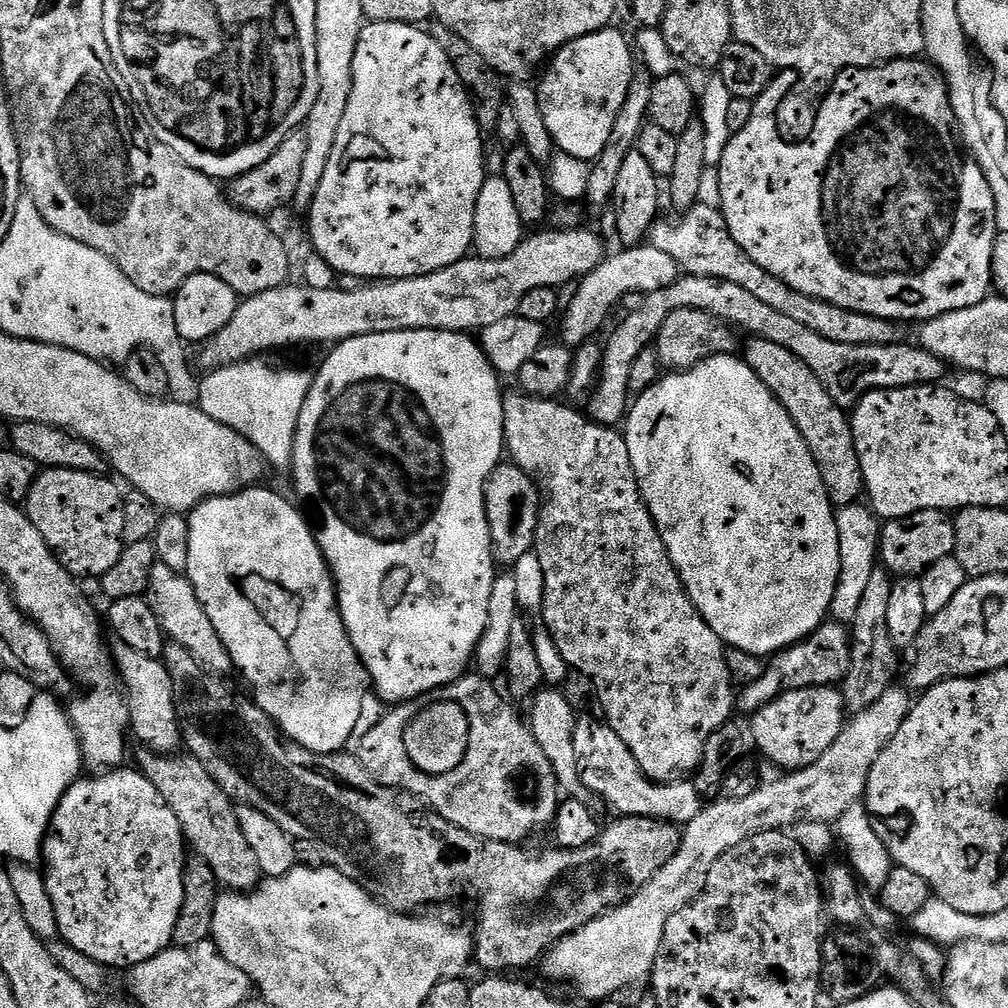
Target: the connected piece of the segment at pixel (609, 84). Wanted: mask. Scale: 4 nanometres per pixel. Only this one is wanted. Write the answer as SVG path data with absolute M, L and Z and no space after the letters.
M609 26L600 32L571 40L565 48L561 48L555 56L551 57L550 63L539 77L541 80L536 93L542 110L542 118L546 118L546 130L550 130L552 143L560 152L595 162L602 154L602 150L606 150L606 142L610 142L614 122L626 102L630 82L638 71L637 65L632 65L632 56L634 60L634 48L629 37L627 40L616 26Z

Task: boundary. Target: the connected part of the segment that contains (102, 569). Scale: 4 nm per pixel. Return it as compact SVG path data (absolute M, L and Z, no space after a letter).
M45 468L37 475L26 501L30 522L34 522L38 534L42 534L48 547L60 557L60 565L77 578L104 576L118 562L126 546L121 485L106 477L69 468Z

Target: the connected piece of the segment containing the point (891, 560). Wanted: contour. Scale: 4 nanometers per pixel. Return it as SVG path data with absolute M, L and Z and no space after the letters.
M922 510L906 518L887 521L880 530L878 560L896 578L919 578L934 562L942 562L956 551L956 521L949 513Z

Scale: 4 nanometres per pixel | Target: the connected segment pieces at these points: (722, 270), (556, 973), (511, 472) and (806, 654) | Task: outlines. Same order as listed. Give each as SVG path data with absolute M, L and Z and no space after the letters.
M697 203L696 207L681 211L677 216L680 216L677 220L657 219L650 233L650 244L651 247L670 254L670 258L674 258L676 265L687 275L734 282L734 286L742 286L742 290L755 294L766 306L771 306L773 310L779 310L784 316L806 326L806 330L814 330L814 334L822 334L822 338L838 342L842 346L886 346L901 343L901 325L897 321L846 310L810 294L802 294L786 286L782 278L774 278L770 270L762 270L762 266L758 266L758 262L754 262L754 258L750 258L746 250L738 246L738 242L734 242L720 209L710 209L709 206Z
M903 687L888 688L886 694L882 694L882 698L878 698L878 702L874 702L874 706L853 715L845 723L834 746L830 746L830 750L826 750L826 754L822 754L822 758L818 758L818 762L805 768L789 771L787 774L781 775L784 776L781 780L772 780L769 784L768 781L761 783L760 787L746 798L716 798L707 803L698 814L698 818L683 825L680 846L674 854L674 858L670 858L670 862L666 862L666 866L662 866L658 870L658 874L654 874L654 878L650 878L650 882L646 882L646 886L642 886L642 890L635 892L625 904L619 904L618 907L602 914L600 919L586 922L586 926L574 930L544 953L542 965L544 964L545 978L569 980L576 987L576 992L582 999L597 1000L597 1002L615 997L620 994L616 992L638 983L639 980L647 981L651 977L652 967L658 958L658 950L662 946L662 934L666 930L666 922L670 922L670 918L674 918L674 914L678 914L678 910L691 904L700 895L701 890L706 886L714 862L718 862L718 858L722 858L722 854L726 854L726 850L734 850L734 846L738 846L738 842L746 842L746 838L754 838L754 834L788 830L801 822L827 825L839 822L842 814L846 814L846 810L850 810L850 806L859 804L865 799L870 770L874 770L874 762L878 762L878 754L882 754L882 750L886 750L890 738L894 738L894 734L898 734L902 722L906 722L913 703L913 697Z
M501 462L496 465L484 487L484 501L496 563L500 566L512 566L536 547L536 527L540 521L542 493L528 473L511 462Z
M825 622L816 628L804 640L800 640L796 644L792 644L788 648L783 648L781 652L775 653L771 657L770 663L765 667L762 678L758 678L758 682L750 682L743 685L739 689L736 697L736 708L739 711L754 714L758 710L762 710L770 702L774 702L782 694L786 694L790 690L806 690L807 688L830 688L833 686L843 685L846 674L852 668L852 634L851 631L843 623Z

